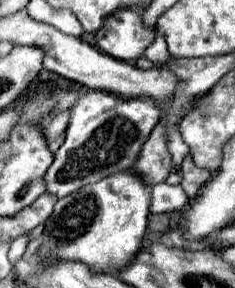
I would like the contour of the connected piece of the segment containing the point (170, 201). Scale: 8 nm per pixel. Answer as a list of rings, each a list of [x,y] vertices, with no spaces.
[[[167,182],[155,184],[151,188],[151,214],[163,214],[163,212],[173,212],[185,208],[189,202],[187,194],[183,192],[181,186],[171,186]]]

